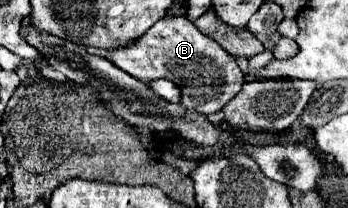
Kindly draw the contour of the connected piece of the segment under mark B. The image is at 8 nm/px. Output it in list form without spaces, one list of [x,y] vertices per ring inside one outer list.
[[[166,16],[158,20],[138,42],[118,50],[98,50],[96,54],[108,58],[120,70],[142,82],[158,78],[174,82],[180,86],[182,106],[200,114],[214,114],[222,110],[222,106],[226,106],[226,102],[234,98],[244,84],[244,74],[236,60],[184,16]]]

